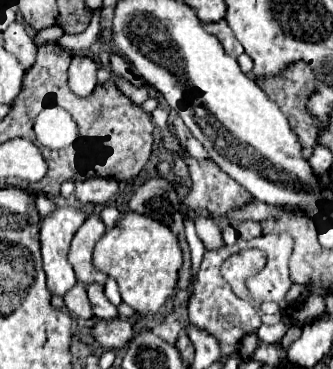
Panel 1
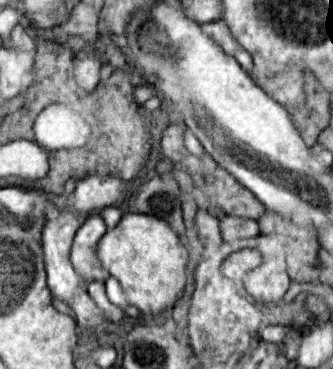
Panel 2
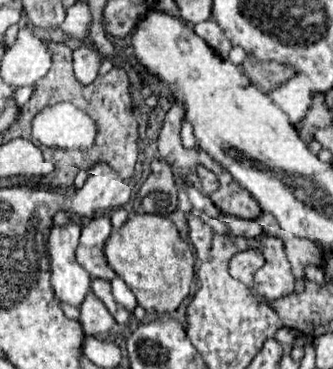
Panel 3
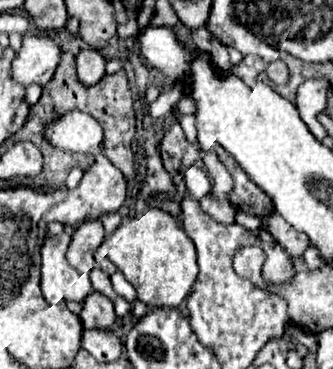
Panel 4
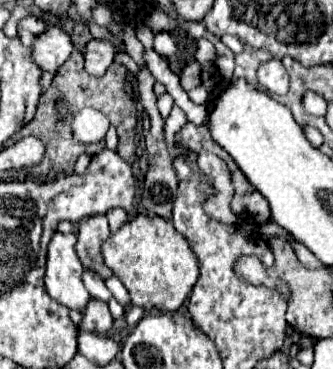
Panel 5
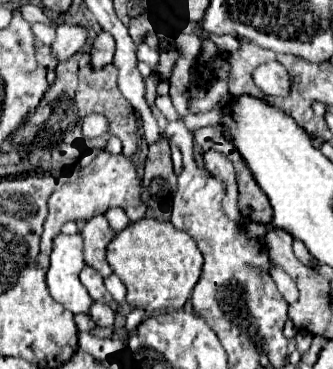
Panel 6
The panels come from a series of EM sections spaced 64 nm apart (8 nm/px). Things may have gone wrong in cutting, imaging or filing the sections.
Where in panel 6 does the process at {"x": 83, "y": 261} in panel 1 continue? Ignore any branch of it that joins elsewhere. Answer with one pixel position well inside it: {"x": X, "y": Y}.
{"x": 97, "y": 234}

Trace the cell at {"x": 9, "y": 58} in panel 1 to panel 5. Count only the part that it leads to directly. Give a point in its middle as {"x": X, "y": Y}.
{"x": 54, "y": 49}

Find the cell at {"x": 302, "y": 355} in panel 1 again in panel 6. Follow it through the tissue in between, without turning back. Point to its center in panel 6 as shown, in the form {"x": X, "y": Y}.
{"x": 329, "y": 368}

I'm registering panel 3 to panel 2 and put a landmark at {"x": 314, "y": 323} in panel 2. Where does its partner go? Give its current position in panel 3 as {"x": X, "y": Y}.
{"x": 319, "y": 324}

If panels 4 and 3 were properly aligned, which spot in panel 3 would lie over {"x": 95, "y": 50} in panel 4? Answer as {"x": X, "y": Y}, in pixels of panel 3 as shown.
{"x": 94, "y": 44}

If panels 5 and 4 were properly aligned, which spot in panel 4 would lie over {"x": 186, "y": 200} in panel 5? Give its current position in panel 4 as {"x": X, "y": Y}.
{"x": 190, "y": 195}

